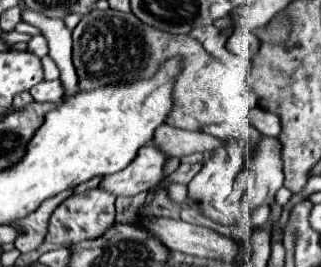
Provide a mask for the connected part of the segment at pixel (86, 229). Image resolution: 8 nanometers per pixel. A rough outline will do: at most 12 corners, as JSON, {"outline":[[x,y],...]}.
{"outline":[[91,189],[67,197],[49,219],[49,243],[103,237],[115,197]]}

